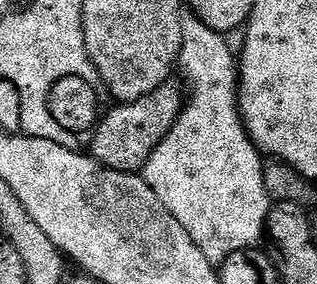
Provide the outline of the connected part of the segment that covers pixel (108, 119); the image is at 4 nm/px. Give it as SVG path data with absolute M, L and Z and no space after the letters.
M172 80L161 84L149 96L141 96L136 102L125 102L116 105L100 117L93 133L90 135L91 147L89 153L103 166L113 168L117 172L139 174L147 165L149 156L169 136L175 121L181 116L185 105L185 90L178 81Z

